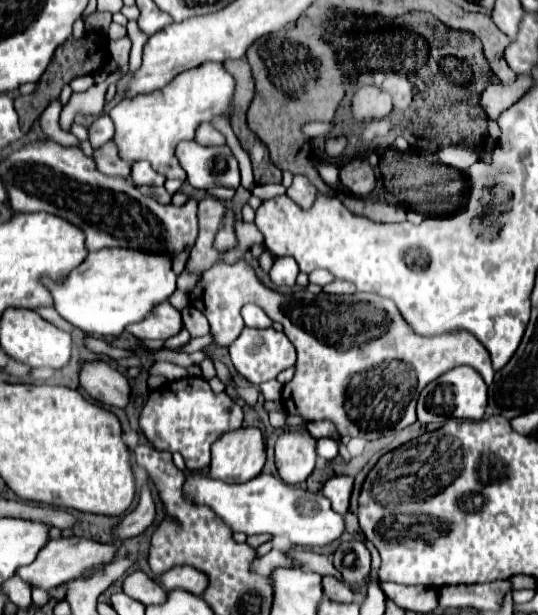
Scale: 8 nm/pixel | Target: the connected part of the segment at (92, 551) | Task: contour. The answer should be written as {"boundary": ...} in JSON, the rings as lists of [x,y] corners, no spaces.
{"boundary":[[[58,538],[58,540],[48,540],[48,544],[40,550],[36,562],[22,566],[22,570],[18,570],[16,574],[26,580],[30,586],[38,586],[42,590],[54,590],[56,586],[70,582],[70,580],[78,580],[82,578],[88,570],[92,570],[98,564],[108,564],[114,560],[118,548],[114,544],[102,544],[96,540],[88,540],[88,538]]]}

